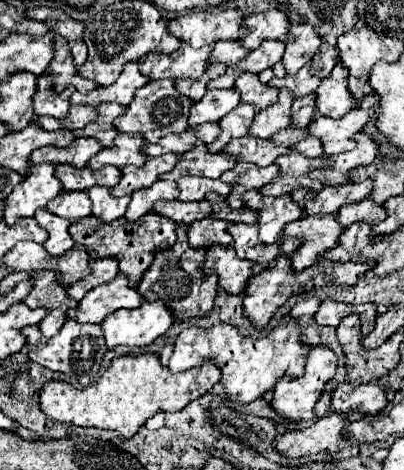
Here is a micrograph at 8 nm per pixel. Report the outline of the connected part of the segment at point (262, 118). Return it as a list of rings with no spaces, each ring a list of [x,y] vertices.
[[[289,89],[279,91],[279,99],[275,105],[269,105],[269,109],[261,109],[255,115],[255,121],[249,129],[249,135],[253,137],[271,137],[279,129],[285,129],[291,125],[291,105],[293,105],[293,93]]]

